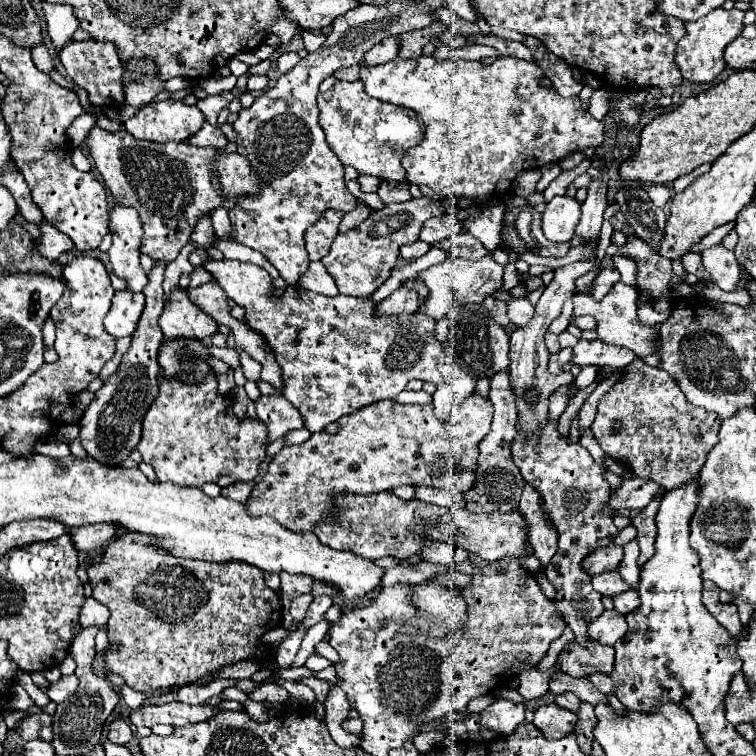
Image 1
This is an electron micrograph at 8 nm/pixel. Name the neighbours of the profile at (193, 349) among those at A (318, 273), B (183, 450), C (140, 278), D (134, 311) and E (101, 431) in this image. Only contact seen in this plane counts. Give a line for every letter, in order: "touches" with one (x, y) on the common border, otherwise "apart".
A: apart
B: touches (185, 381)
C: apart
D: apart
E: touches (157, 356)

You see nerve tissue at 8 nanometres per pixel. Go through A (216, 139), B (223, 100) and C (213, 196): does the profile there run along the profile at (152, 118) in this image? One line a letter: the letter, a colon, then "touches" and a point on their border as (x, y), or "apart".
A: touches (196, 132)
B: touches (200, 111)
C: touches (153, 141)

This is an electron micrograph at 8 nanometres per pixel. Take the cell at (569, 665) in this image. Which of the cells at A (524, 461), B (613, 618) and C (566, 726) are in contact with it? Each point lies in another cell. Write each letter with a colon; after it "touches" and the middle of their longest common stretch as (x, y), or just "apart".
A: touches (580, 644)
B: touches (601, 643)
C: apart

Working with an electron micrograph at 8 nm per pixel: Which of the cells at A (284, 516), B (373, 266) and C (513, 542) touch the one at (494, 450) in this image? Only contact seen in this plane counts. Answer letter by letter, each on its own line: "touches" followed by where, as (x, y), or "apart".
A: touches (480, 442)
B: apart
C: touches (508, 511)

